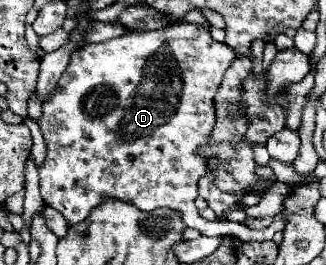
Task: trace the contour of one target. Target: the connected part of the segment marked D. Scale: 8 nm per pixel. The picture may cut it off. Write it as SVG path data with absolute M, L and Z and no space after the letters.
M186 21L168 25L158 31L126 33L122 37L88 43L80 47L66 71L62 73L48 99L42 103L42 117L38 125L46 141L46 159L40 167L40 191L48 207L58 209L68 225L76 225L86 219L92 207L104 197L118 197L138 205L142 211L158 207L170 207L182 213L188 227L198 229L202 235L238 235L242 241L272 239L276 231L282 231L282 215L274 217L274 223L264 231L250 231L242 223L206 221L198 215L194 199L198 197L198 179L206 171L206 161L200 159L198 147L208 139L214 127L214 95L222 83L224 71L238 59L238 53L214 41L200 25Z

